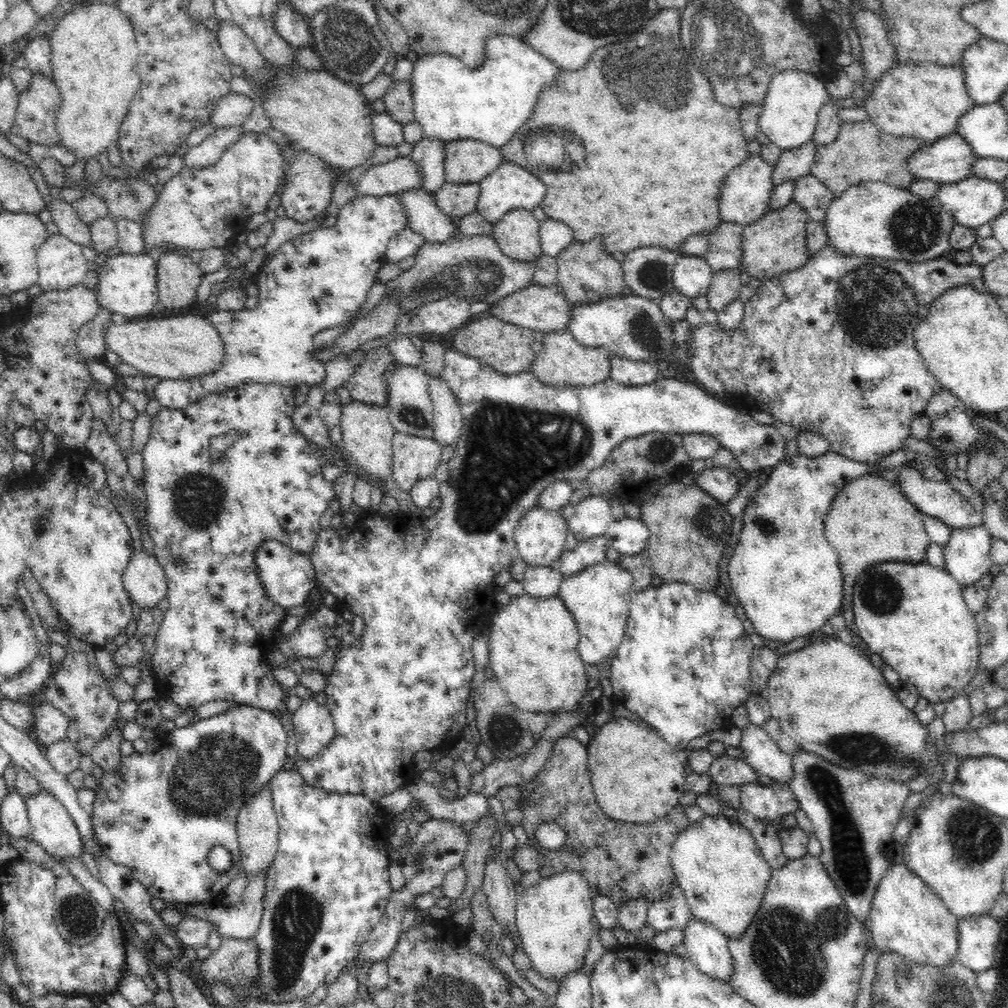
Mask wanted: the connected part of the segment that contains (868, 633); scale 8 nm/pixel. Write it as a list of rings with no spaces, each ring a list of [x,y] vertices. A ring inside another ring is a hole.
[[[926,561],[919,563],[905,563],[905,562],[879,562],[867,566],[864,572],[860,576],[856,577],[854,582],[854,596],[852,596],[852,610],[854,613],[855,628],[857,628],[857,634],[860,635],[863,642],[867,644],[874,654],[881,656],[881,660],[885,666],[892,666],[892,668],[899,674],[901,684],[912,683],[918,689],[919,696],[926,698],[932,705],[948,701],[954,698],[955,694],[964,691],[971,680],[974,680],[974,676],[980,669],[979,654],[980,643],[978,636],[978,626],[976,626],[975,613],[970,612],[967,609],[966,602],[963,596],[963,587],[950,576],[945,569],[934,567]]]

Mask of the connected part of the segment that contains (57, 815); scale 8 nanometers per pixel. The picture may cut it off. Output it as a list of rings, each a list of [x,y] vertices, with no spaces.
[[[46,790],[25,798],[31,841],[37,842],[54,858],[81,858],[81,834],[70,813]]]

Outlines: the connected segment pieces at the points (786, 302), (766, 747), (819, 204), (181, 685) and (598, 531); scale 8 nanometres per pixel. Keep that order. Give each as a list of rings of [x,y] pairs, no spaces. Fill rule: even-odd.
[[[828,246],[814,253],[806,264],[796,270],[780,273],[772,278],[759,279],[759,287],[755,294],[745,304],[744,318],[738,330],[722,330],[717,324],[694,326],[688,340],[688,366],[694,376],[712,396],[726,396],[733,403],[745,410],[760,410],[770,413],[775,420],[794,426],[798,432],[812,432],[822,435],[830,442],[830,451],[843,458],[872,466],[878,465],[894,451],[902,448],[905,439],[910,435],[910,423],[914,416],[924,412],[929,400],[943,389],[943,386],[930,374],[927,364],[917,351],[914,340],[914,329],[926,316],[932,302],[945,290],[957,286],[970,285],[976,278],[982,279],[982,265],[959,265],[954,261],[936,257],[924,262],[892,262],[884,258],[852,257],[836,251],[834,246]]]
[[[748,723],[742,729],[742,742],[739,747],[742,748],[743,758],[750,764],[754,770],[758,771],[760,776],[771,784],[783,785],[791,779],[792,776],[792,757],[785,753],[778,745],[774,743],[769,735],[761,726]]]
[[[810,174],[793,180],[792,201],[799,204],[810,217],[810,221],[822,222],[829,204],[836,195]]]
[[[246,383],[221,393],[207,394],[198,402],[193,402],[182,410],[161,408],[158,414],[152,415],[151,430],[142,451],[144,459],[143,488],[147,493],[147,529],[150,537],[154,540],[155,557],[165,570],[170,608],[164,613],[160,630],[154,634],[156,648],[154,648],[154,652],[150,653],[153,664],[152,671],[157,680],[159,695],[170,698],[182,710],[196,708],[196,706],[202,706],[202,704],[214,700],[227,700],[256,706],[276,715],[279,711],[287,711],[291,716],[293,715],[286,708],[286,698],[291,691],[276,682],[270,666],[261,665],[266,661],[268,652],[274,649],[273,632],[275,628],[281,626],[288,615],[286,614],[287,610],[274,605],[274,601],[266,595],[266,587],[262,586],[262,581],[257,575],[255,552],[260,545],[264,545],[264,542],[277,541],[288,546],[294,552],[309,555],[321,532],[320,518],[322,514],[328,510],[328,505],[332,500],[338,499],[335,484],[324,480],[323,466],[320,465],[316,454],[312,451],[312,443],[292,421],[292,414],[296,408],[296,404],[294,404],[296,390],[297,387],[276,383]]]
[[[588,496],[575,508],[574,516],[567,520],[568,528],[581,540],[605,535],[613,522],[610,503],[600,496]]]

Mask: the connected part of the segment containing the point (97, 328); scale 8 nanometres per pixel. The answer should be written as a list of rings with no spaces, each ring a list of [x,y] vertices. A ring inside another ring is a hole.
[[[100,308],[98,314],[90,322],[79,328],[75,345],[84,358],[101,359],[107,346],[105,345],[105,326],[110,321],[121,322],[121,315],[116,315],[105,308]]]

